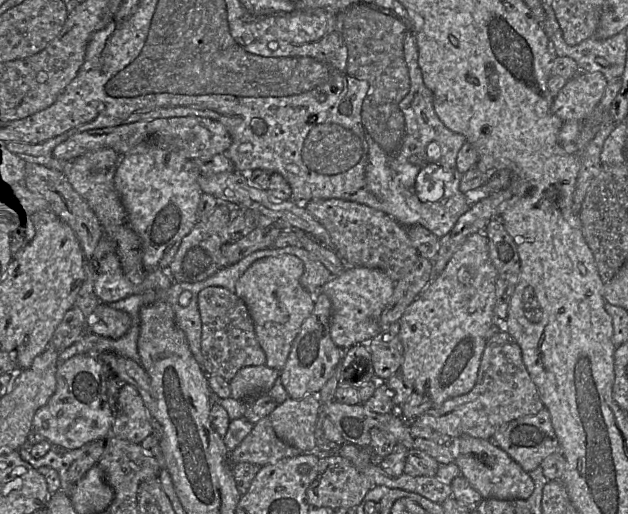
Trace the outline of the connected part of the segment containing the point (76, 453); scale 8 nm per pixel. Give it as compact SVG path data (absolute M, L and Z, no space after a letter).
M87 444L82 446L81 448L68 451L58 450L57 448L54 448L52 446L52 449L49 450L40 459L34 459L31 456L30 452L25 448L20 448L17 451L21 459L30 464L34 469L38 469L40 467L49 467L56 470L61 480L60 489L64 490L70 497L73 487L70 485L68 480L68 469L70 465L86 450Z

